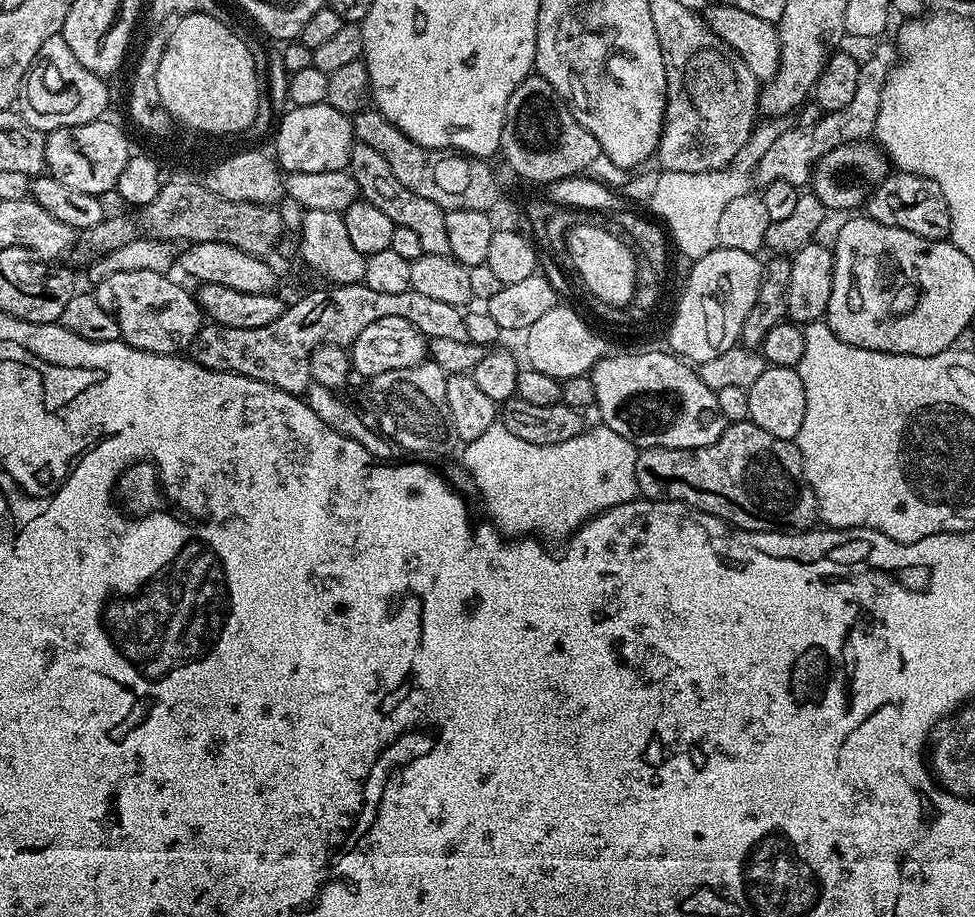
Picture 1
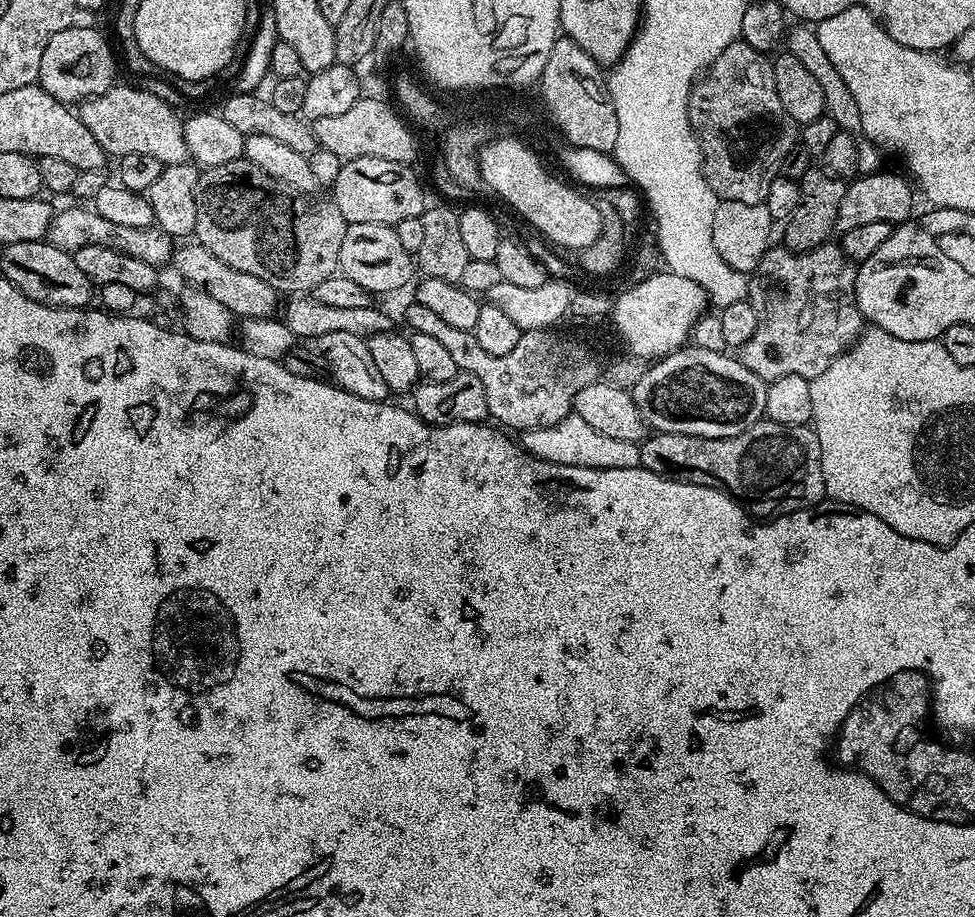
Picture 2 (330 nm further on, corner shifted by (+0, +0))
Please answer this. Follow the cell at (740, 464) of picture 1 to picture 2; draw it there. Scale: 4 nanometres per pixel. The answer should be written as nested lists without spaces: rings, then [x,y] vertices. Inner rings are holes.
[[[765,418],[742,430],[742,434],[734,434],[730,438],[698,438],[690,434],[656,432],[640,444],[640,467],[659,476],[676,477],[687,480],[689,484],[717,488],[719,492],[725,492],[727,496],[732,497],[749,516],[764,522],[803,508],[815,508],[826,496],[822,450],[815,428],[808,424],[782,426]]]

